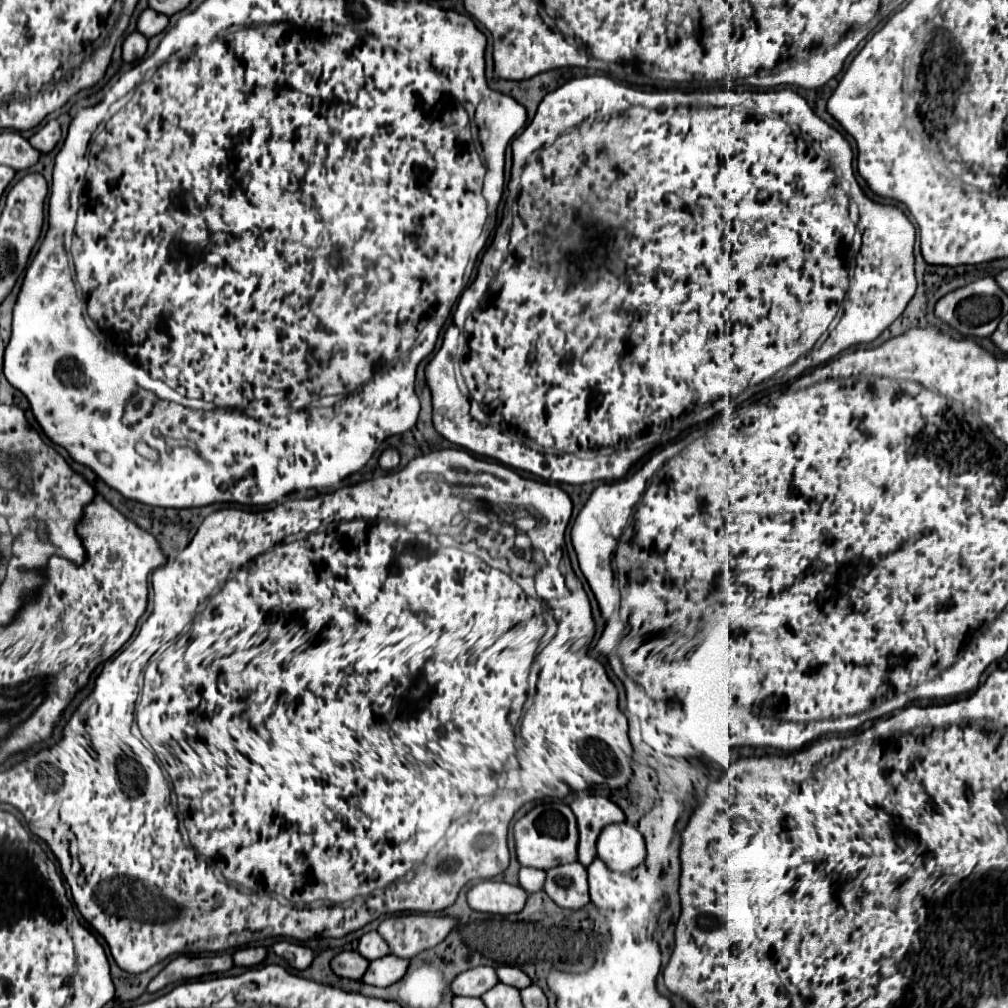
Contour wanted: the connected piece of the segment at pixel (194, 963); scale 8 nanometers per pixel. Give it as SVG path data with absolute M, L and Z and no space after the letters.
M220 953L220 955L206 955L206 957L190 957L190 955L180 955L172 959L150 983L148 983L148 993L156 993L162 987L182 981L182 979L198 979L204 975L212 973L222 973L232 967L232 955L230 953Z

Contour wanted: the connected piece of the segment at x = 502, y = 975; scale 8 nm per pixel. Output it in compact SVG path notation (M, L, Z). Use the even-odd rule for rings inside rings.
M498 967L496 969L496 973L498 973L498 979L502 981L502 983L506 983L506 985L512 985L512 987L516 987L516 989L524 989L524 987L528 987L532 981L530 981L530 977L524 973L524 971L520 971L518 967Z

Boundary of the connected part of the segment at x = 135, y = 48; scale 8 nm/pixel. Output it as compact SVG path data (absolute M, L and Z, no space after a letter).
M134 31L122 43L122 59L126 63L132 63L132 61L144 57L146 47L148 47L148 39L144 35L140 35L138 31Z

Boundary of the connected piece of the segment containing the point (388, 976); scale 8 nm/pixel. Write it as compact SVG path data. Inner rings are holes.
M386 955L386 957L370 961L370 965L360 981L366 985L374 985L374 987L388 987L388 985L400 981L404 977L406 969L408 969L406 959L400 959L396 955Z

